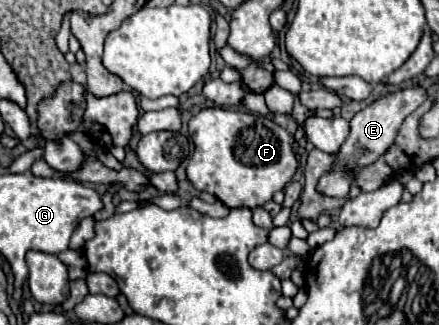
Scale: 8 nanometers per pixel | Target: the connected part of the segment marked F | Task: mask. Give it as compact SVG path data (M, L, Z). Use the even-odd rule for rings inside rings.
M211 107L211 109L201 109L189 121L189 129L191 129L191 139L195 143L195 153L187 165L187 177L199 191L215 195L227 207L255 209L271 201L273 193L281 191L297 171L297 157L293 153L289 133L263 115Z

